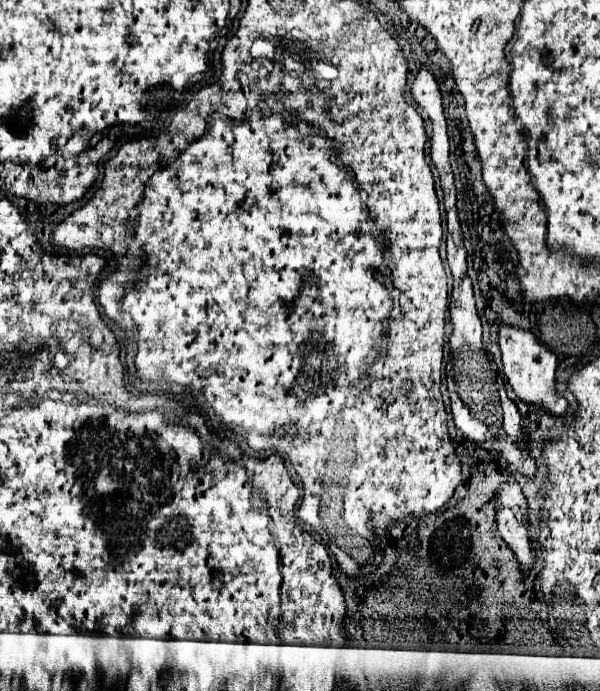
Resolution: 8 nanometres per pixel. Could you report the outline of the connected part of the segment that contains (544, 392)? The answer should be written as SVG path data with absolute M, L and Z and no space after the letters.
M500 325L498 327L498 345L502 351L502 367L504 367L504 375L508 379L508 383L512 385L514 393L524 399L530 401L538 407L548 409L552 415L564 415L564 411L568 409L568 403L564 397L556 397L554 391L554 377L556 377L556 355L546 349L532 331L524 331L512 325Z

